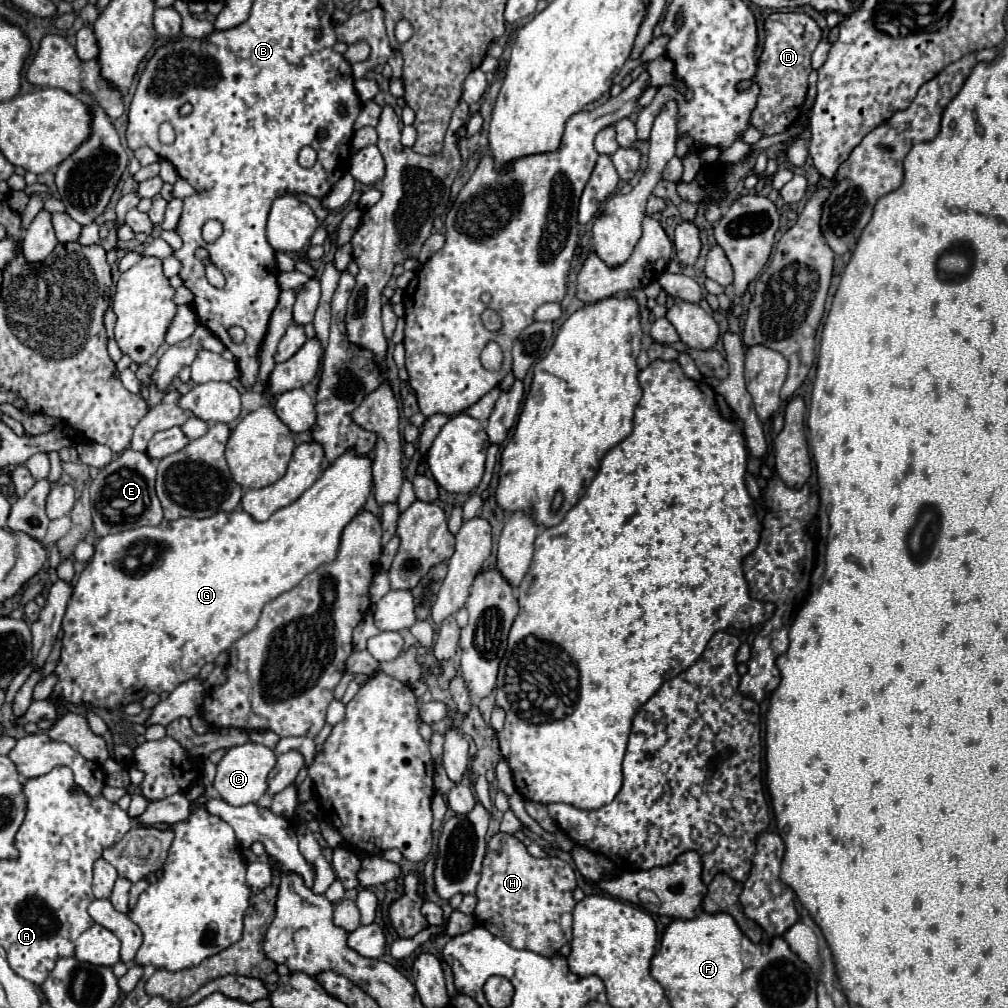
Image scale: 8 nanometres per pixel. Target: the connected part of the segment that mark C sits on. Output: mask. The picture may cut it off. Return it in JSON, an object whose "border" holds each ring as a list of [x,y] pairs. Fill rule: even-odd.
{"border":[[[244,743],[228,749],[228,753],[218,763],[218,773],[214,779],[214,789],[230,805],[256,803],[262,795],[268,793],[268,773],[276,765],[276,755],[272,749],[256,743]]]}

